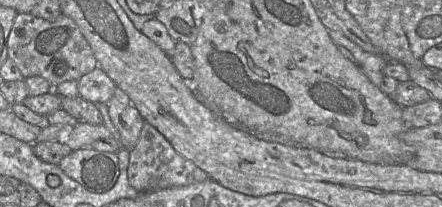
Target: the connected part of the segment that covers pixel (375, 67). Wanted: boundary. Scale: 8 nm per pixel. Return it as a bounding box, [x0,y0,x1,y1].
[328,30,389,86]

